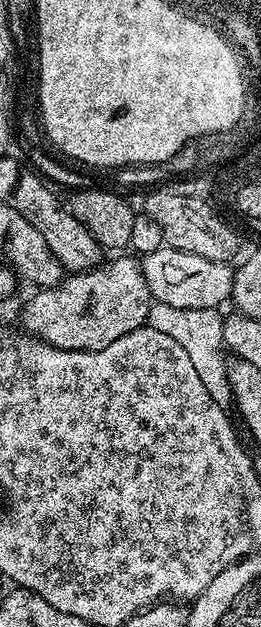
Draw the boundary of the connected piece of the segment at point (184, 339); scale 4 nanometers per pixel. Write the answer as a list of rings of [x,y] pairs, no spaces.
[[[153,303],[148,312],[148,324],[154,330],[162,330],[162,334],[167,334],[169,338],[174,338],[182,350],[190,358],[190,363],[194,365],[194,370],[198,373],[198,379],[202,381],[202,386],[206,386],[206,391],[222,410],[231,413],[234,408],[232,399],[232,387],[228,381],[228,364],[224,339],[222,338],[222,326],[224,316],[215,308],[203,308],[202,310],[186,310],[178,306],[166,306],[165,304]]]

